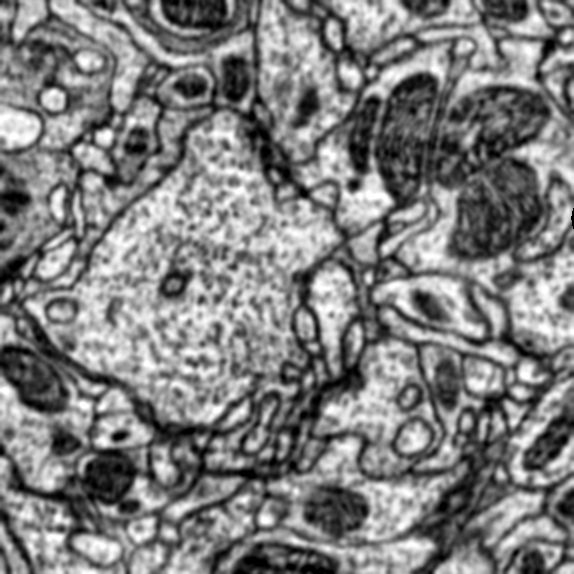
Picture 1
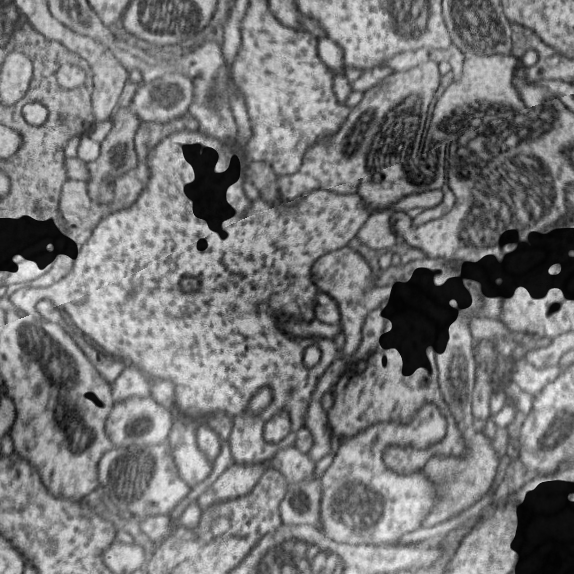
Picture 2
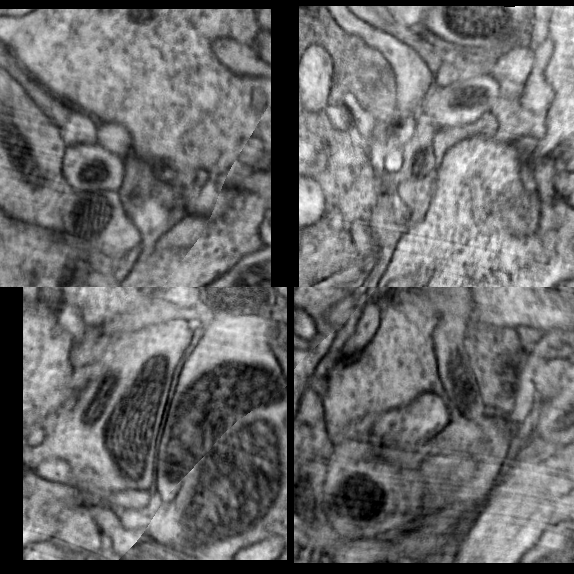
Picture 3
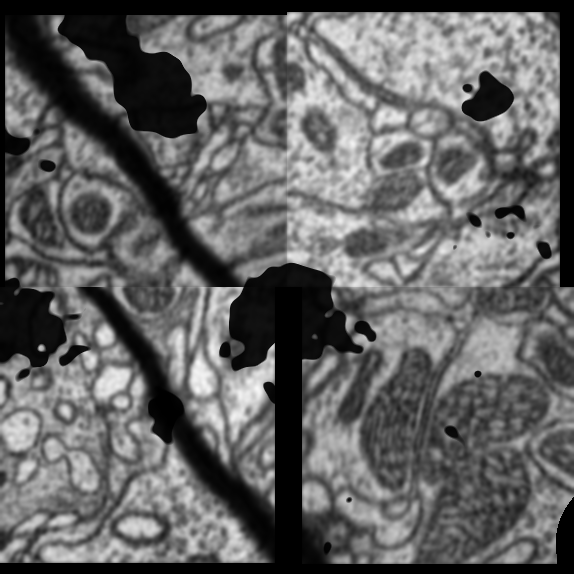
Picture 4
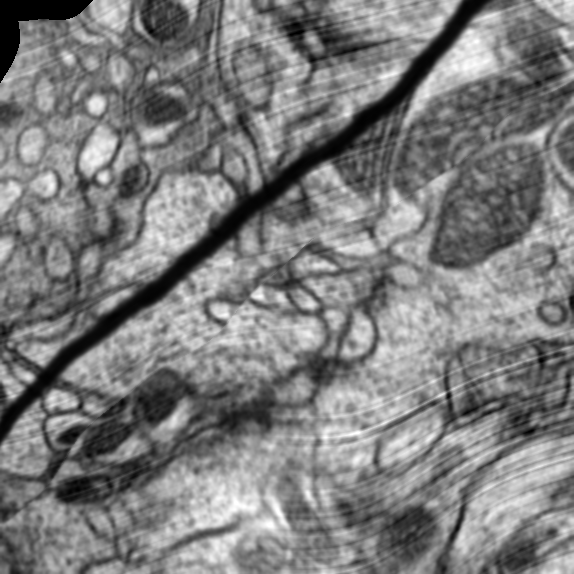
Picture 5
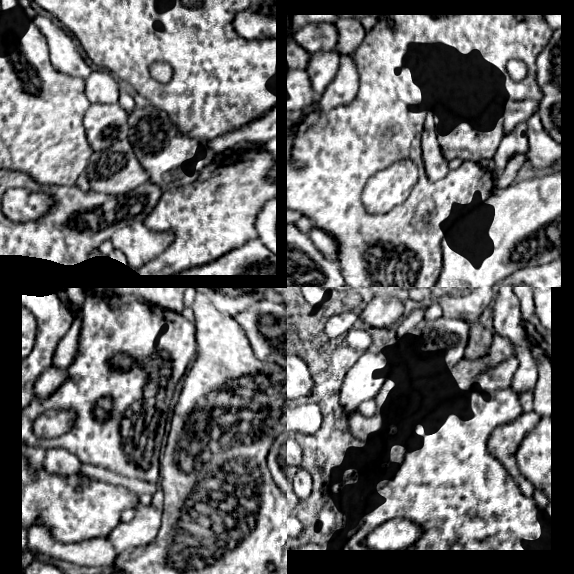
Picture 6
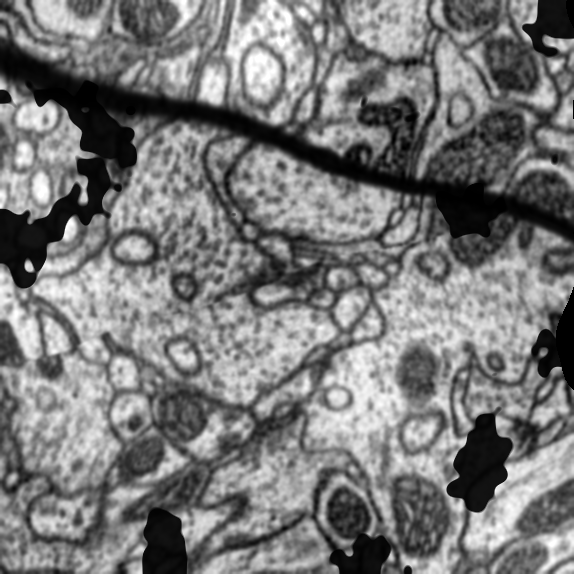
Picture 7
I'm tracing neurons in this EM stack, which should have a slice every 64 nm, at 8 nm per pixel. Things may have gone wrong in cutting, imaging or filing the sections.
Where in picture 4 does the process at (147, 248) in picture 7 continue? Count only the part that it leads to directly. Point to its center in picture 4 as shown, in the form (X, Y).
(146, 529)

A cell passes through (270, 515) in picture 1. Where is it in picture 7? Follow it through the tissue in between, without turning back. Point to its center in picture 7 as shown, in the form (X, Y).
(346, 512)

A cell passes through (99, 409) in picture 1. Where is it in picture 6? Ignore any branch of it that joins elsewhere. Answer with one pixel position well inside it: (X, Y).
(100, 89)

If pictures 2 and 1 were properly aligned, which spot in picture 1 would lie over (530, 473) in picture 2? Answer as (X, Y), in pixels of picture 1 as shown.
(517, 483)

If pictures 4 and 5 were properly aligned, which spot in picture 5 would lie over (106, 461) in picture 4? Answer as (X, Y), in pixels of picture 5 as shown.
(81, 242)

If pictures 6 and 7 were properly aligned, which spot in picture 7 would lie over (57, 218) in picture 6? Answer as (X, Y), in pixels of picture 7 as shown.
(88, 527)

